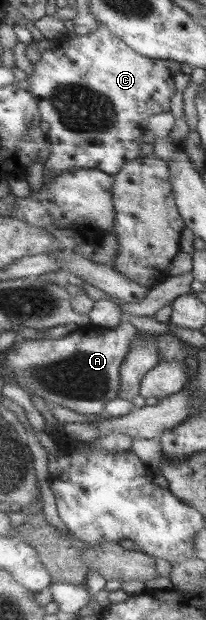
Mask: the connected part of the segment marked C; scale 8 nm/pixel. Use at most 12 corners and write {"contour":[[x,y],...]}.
{"contour":[[100,24],[25,76],[48,123],[42,184],[115,175],[170,111],[179,63]]}

